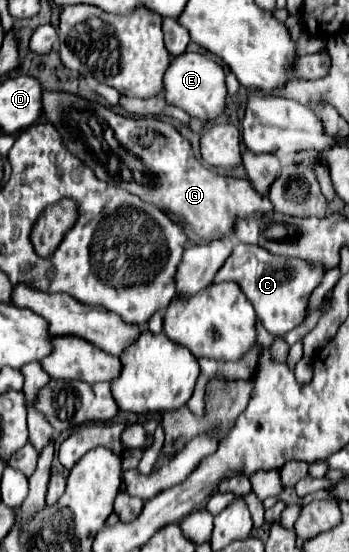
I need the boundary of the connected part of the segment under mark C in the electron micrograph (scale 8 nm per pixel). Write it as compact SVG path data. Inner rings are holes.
M239 242L231 256L225 260L225 264L219 268L219 272L213 278L213 284L233 280L241 286L243 294L253 302L261 324L265 330L273 336L283 336L289 330L293 330L297 324L301 324L307 316L307 300L315 286L323 278L323 270L309 270L305 262L297 262L297 258L281 258L275 254L269 254L261 246L253 244L243 244Z

